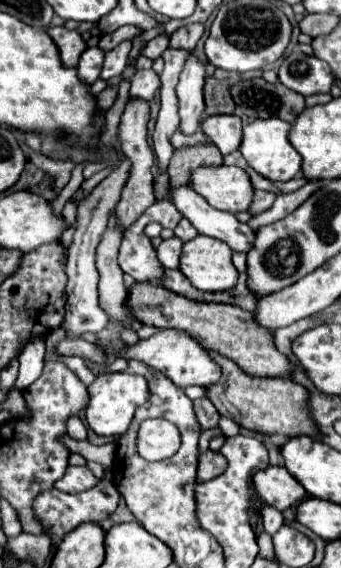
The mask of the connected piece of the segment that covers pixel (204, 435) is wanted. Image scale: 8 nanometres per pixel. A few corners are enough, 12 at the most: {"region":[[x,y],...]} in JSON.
{"region":[[219,428],[202,431],[198,450],[203,453],[209,449],[212,438],[222,435]]}

